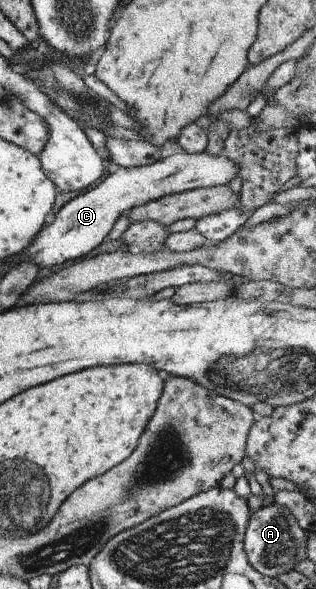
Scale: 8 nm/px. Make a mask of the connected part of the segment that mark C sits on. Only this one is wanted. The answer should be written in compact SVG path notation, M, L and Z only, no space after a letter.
M176 152L152 164L138 167L117 167L94 188L86 190L66 202L56 214L50 214L44 226L33 236L30 245L24 248L17 260L32 262L39 268L58 268L64 262L86 256L90 250L104 241L119 216L132 208L152 202L174 193L186 192L200 187L228 184L238 173L238 166L224 154L188 154Z

